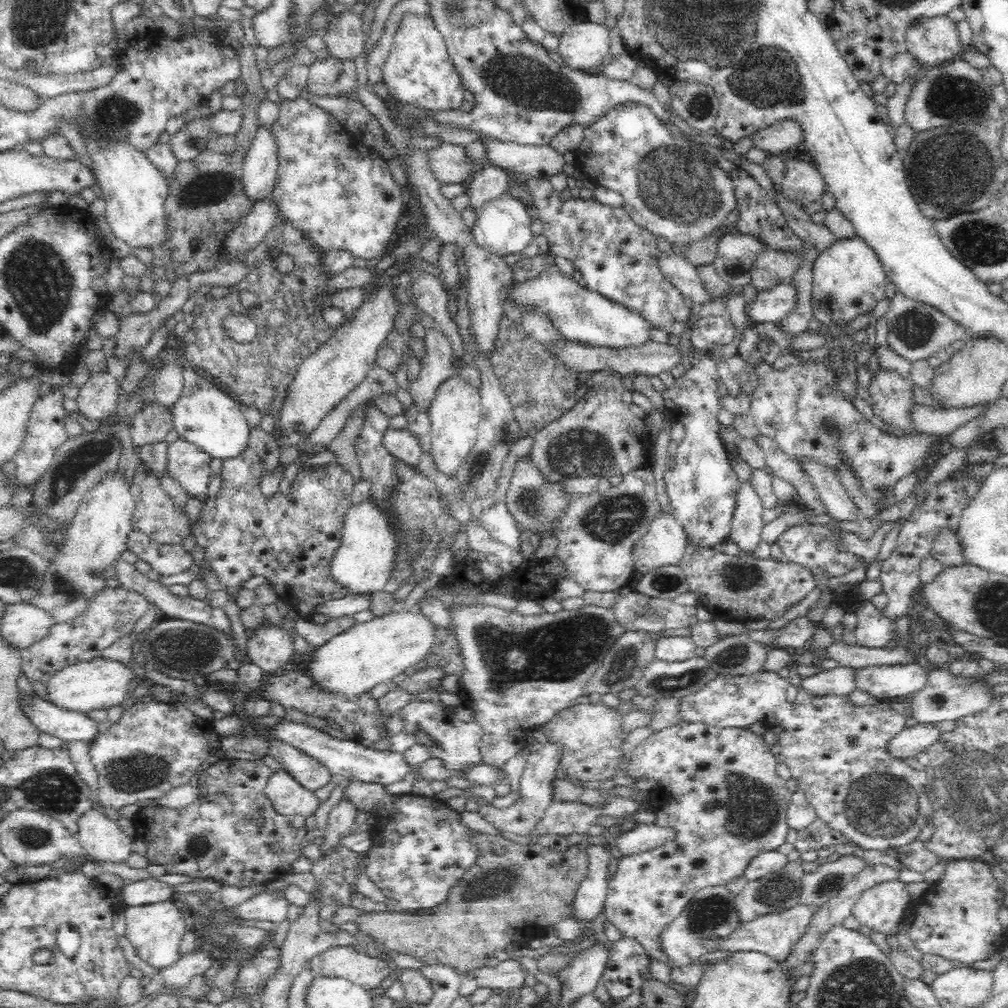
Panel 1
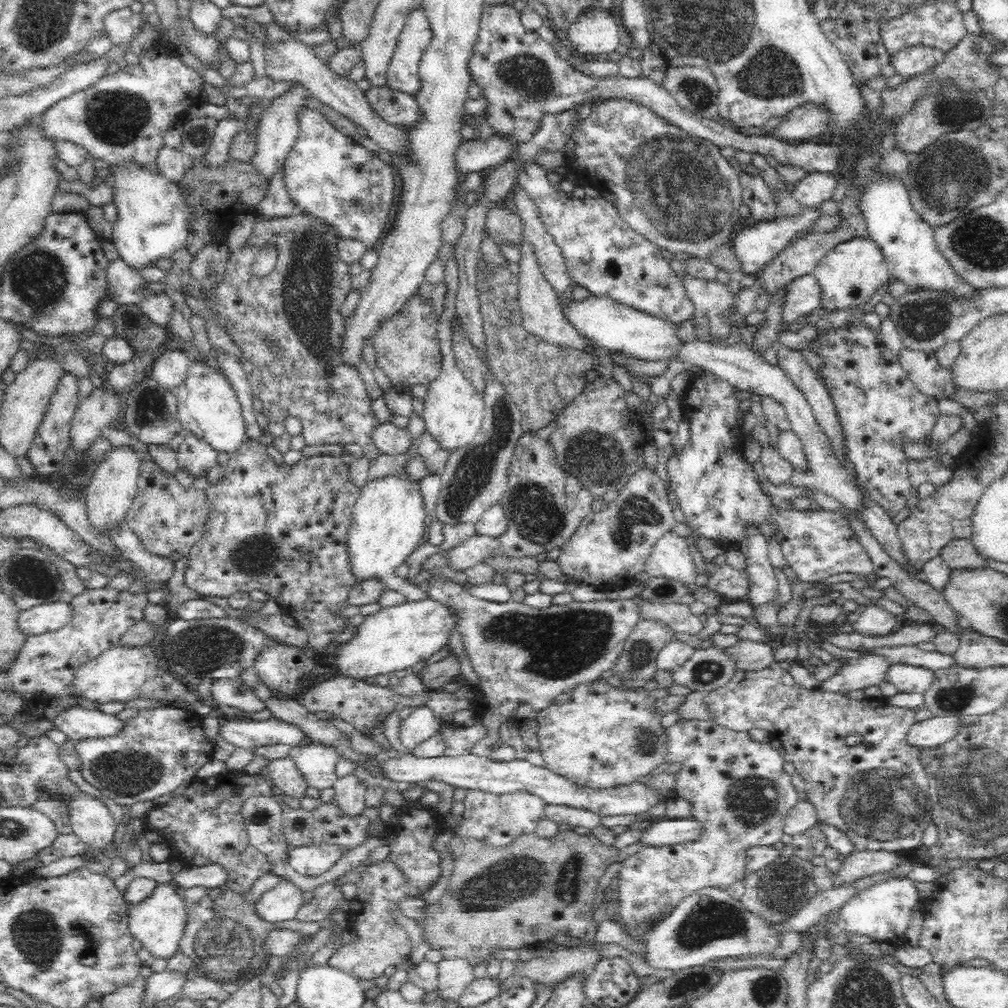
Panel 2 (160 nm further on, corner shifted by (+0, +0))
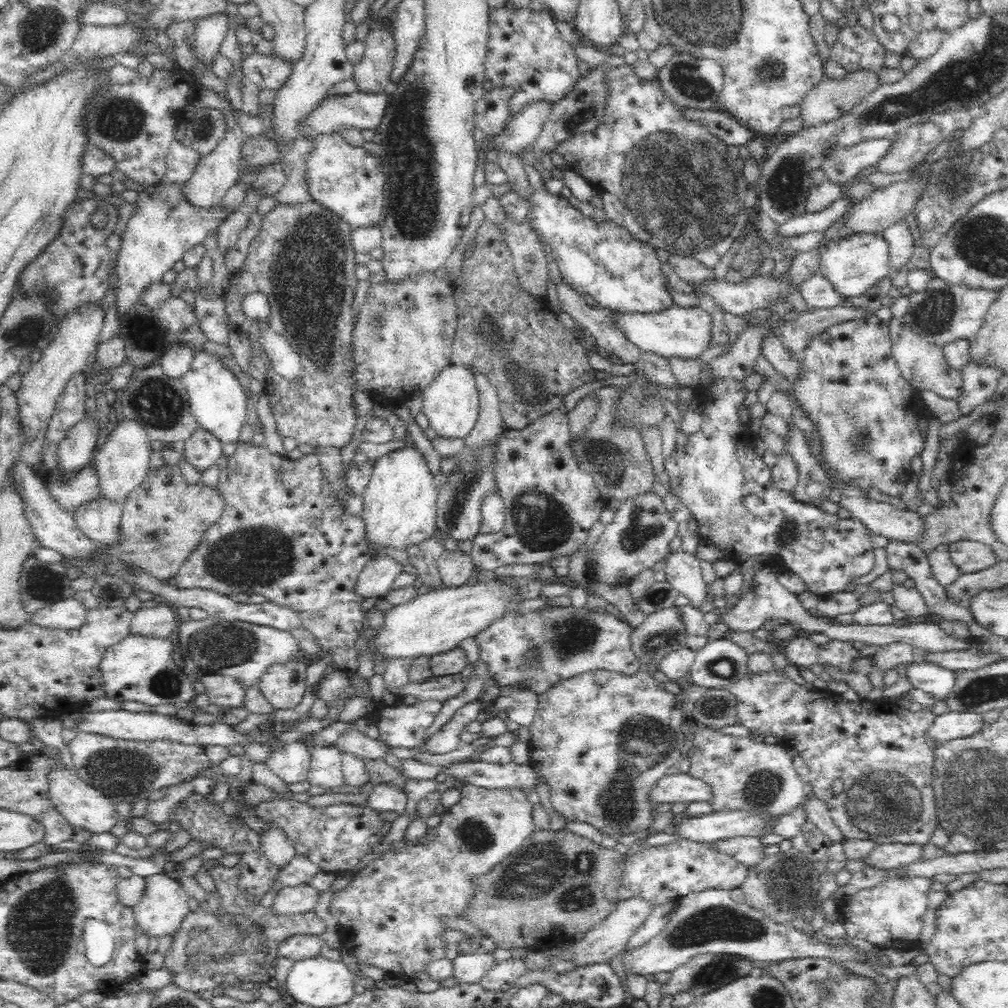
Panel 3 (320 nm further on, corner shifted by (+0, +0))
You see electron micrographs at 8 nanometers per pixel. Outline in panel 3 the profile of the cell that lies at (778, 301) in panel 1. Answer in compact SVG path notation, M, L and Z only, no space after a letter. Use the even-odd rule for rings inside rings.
M819 272L811 274L799 288L800 297L806 302L806 306L814 309L816 307L833 307L842 301L841 296L834 287Z

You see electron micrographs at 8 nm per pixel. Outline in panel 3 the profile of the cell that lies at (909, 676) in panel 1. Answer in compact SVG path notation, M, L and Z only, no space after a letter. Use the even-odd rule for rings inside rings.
M929 662L910 663L904 668L904 674L912 688L923 690L937 700L942 699L953 685L953 670Z

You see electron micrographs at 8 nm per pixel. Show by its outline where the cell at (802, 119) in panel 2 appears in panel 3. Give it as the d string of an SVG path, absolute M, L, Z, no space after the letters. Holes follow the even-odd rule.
M847 72L841 80L829 79L822 80L817 87L810 89L804 100L799 103L799 115L801 126L803 128L814 128L814 126L822 126L826 122L838 120L840 116L850 112L850 109L858 104L867 94L870 94L878 85L879 72Z

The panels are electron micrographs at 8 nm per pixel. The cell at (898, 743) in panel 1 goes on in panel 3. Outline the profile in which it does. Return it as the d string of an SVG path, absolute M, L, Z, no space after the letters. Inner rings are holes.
M944 712L936 715L925 730L925 736L936 743L970 736L984 725L981 714L973 712Z

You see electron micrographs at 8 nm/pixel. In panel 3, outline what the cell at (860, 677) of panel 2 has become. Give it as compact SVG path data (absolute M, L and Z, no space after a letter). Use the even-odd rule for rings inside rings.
M888 644L878 648L870 657L870 672L866 674L866 678L870 680L870 684L876 688L885 688L882 678L886 672L890 672L892 668L898 668L900 664L912 663L912 647L906 644Z

